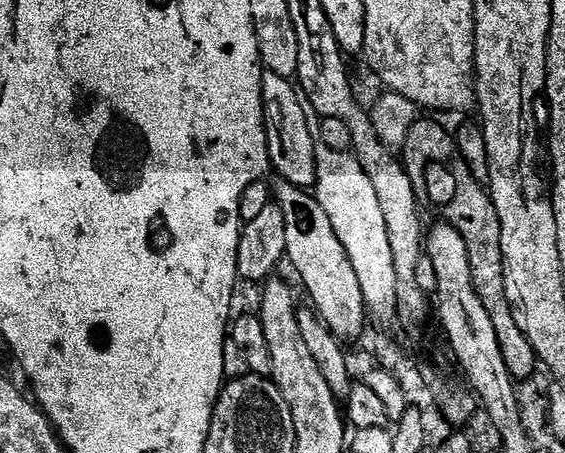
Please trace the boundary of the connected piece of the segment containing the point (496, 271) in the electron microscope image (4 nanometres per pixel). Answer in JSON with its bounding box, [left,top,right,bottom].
[400,120,540,380]

